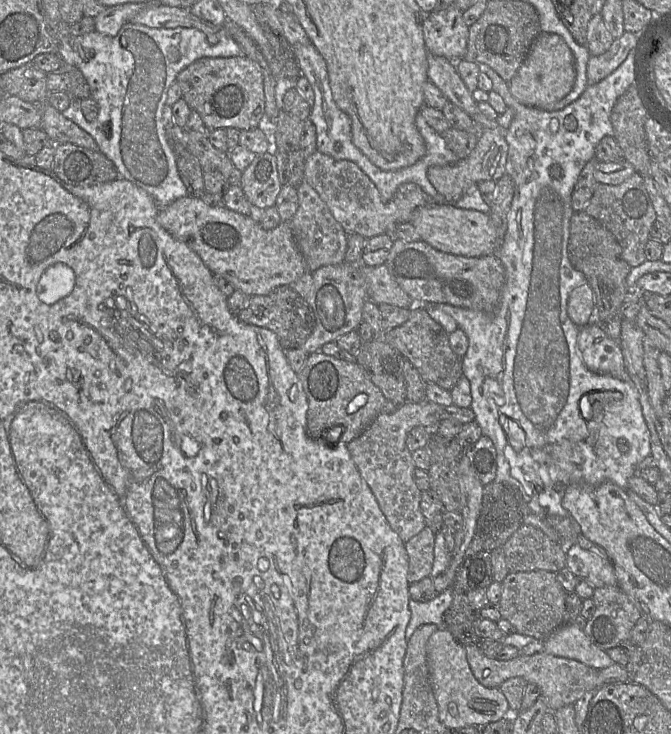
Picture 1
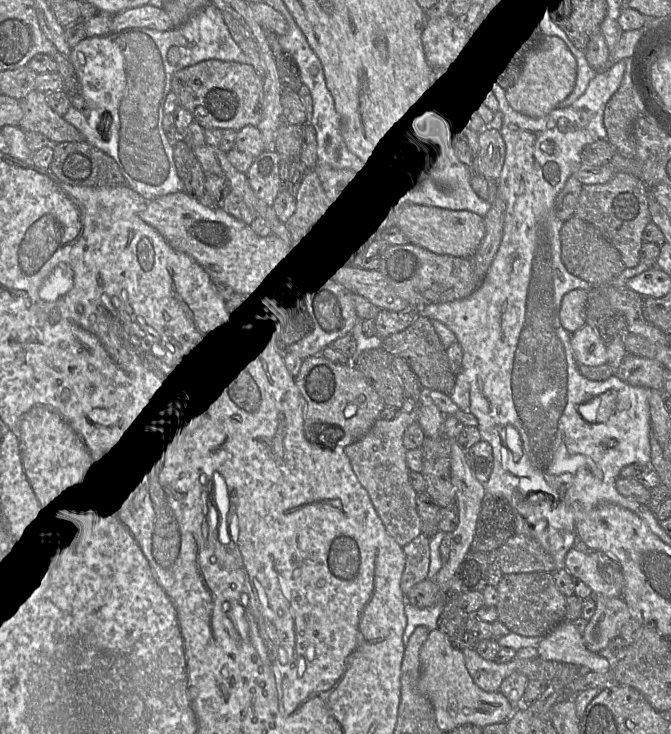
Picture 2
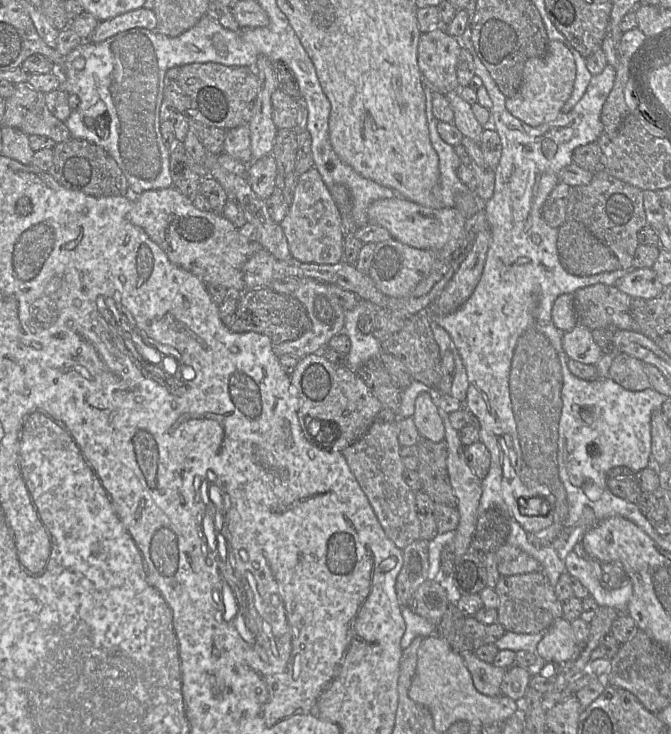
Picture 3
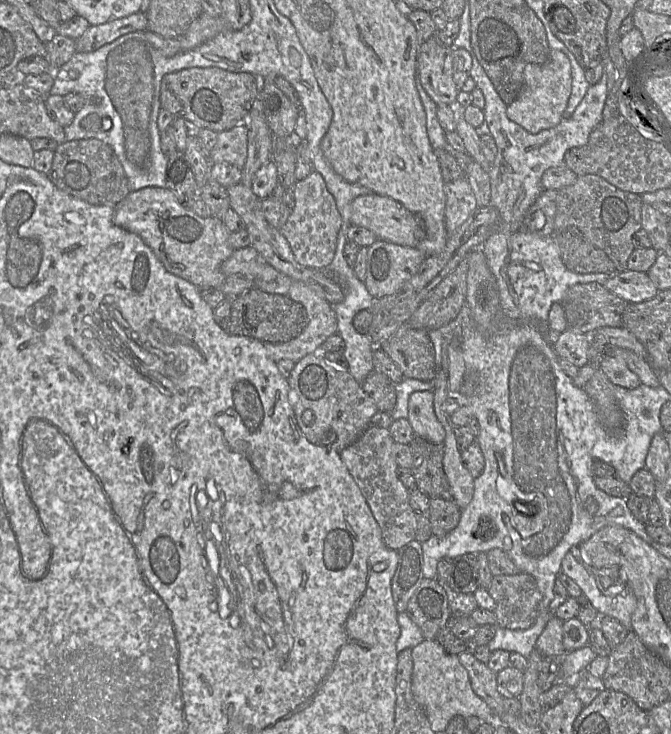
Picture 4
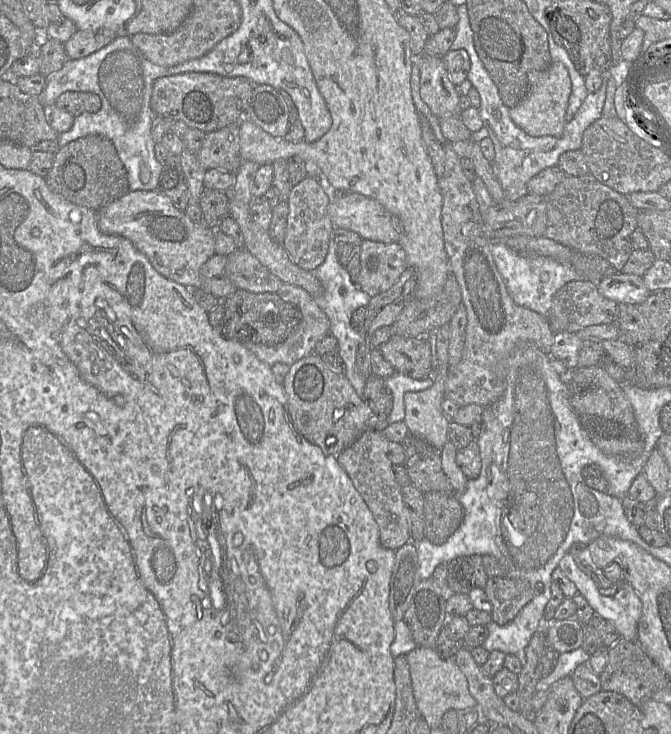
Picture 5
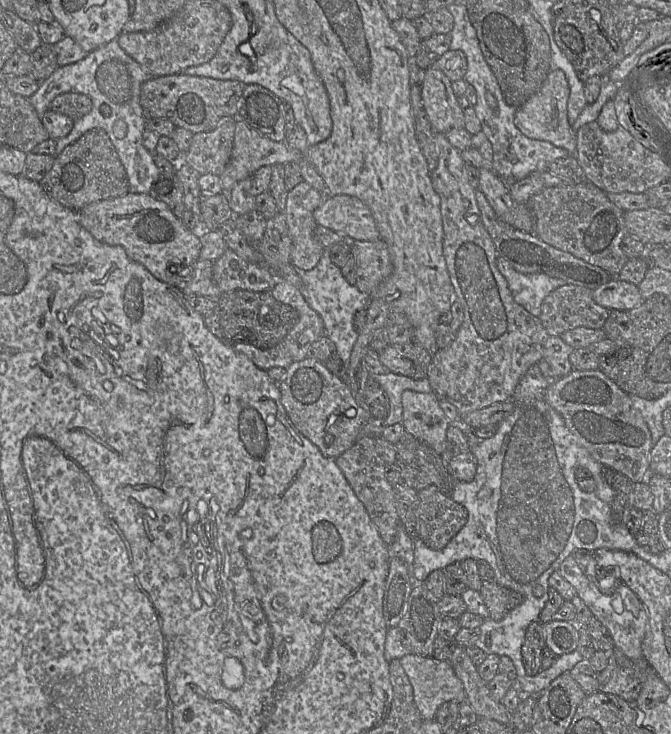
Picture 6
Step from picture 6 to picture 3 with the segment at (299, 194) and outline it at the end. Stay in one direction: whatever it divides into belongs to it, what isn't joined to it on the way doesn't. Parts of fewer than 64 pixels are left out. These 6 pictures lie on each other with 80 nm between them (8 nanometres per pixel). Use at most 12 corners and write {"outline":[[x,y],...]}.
{"outline":[[315,167],[279,224],[294,259],[342,261],[341,216]]}

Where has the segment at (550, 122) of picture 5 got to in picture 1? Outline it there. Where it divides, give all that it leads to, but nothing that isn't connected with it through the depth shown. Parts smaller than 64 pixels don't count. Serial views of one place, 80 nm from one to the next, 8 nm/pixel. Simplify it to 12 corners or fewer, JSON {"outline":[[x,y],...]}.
{"outline":[[540,33],[509,82],[522,105],[547,111],[573,88],[563,38]]}

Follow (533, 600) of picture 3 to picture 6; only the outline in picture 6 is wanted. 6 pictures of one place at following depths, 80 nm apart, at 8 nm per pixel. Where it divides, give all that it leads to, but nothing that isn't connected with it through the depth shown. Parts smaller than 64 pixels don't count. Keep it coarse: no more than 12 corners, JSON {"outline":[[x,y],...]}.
{"outline":[[482,580],[479,593],[489,618],[502,620],[523,601],[521,594]]}

